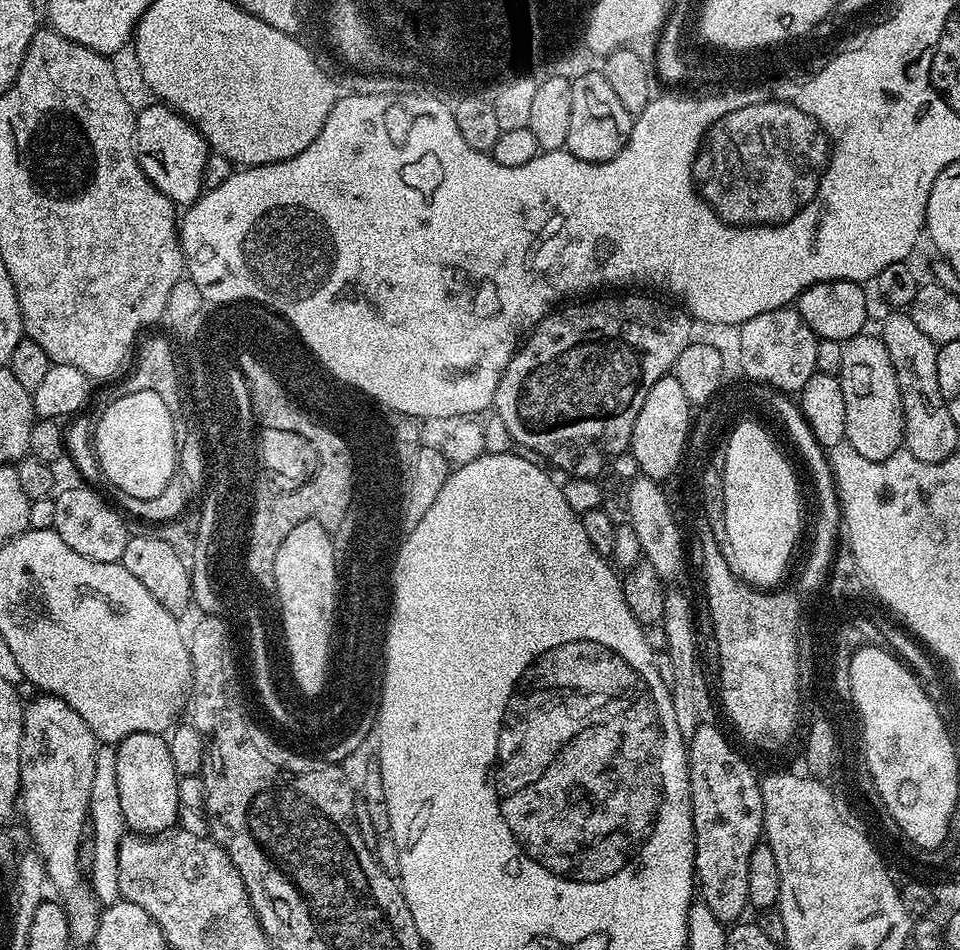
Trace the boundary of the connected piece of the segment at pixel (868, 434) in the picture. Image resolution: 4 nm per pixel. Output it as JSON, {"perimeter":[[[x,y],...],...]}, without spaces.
{"perimeter":[[[861,334],[843,341],[842,398],[846,401],[846,443],[867,460],[885,460],[901,451],[904,443],[904,407],[898,378],[879,335]]]}

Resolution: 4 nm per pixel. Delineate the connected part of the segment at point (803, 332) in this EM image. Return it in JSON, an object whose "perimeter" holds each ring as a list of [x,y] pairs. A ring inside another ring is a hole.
{"perimeter":[[[789,306],[778,310],[766,310],[766,314],[758,314],[758,318],[750,318],[745,324],[739,325],[740,332],[740,354],[738,353],[739,371],[757,385],[767,385],[772,389],[785,394],[798,394],[806,382],[817,372],[816,363],[818,362],[818,346],[820,340],[806,326],[804,319],[800,317],[795,307]]]}

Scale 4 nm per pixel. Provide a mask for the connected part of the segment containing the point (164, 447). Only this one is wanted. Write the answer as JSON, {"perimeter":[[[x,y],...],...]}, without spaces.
{"perimeter":[[[125,391],[96,424],[94,447],[103,479],[113,484],[115,491],[125,491],[134,498],[155,498],[176,476],[177,440],[170,410],[156,392]]]}

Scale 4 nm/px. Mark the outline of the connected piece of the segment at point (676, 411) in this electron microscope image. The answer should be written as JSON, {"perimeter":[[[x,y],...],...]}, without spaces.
{"perimeter":[[[675,375],[664,376],[654,386],[650,386],[650,394],[646,394],[646,402],[642,402],[642,410],[638,410],[638,418],[634,422],[630,456],[636,459],[639,471],[651,480],[661,482],[667,480],[672,472],[677,471],[676,457],[683,444],[684,430],[689,424],[691,408],[686,406],[686,394],[682,385],[676,381]]]}

